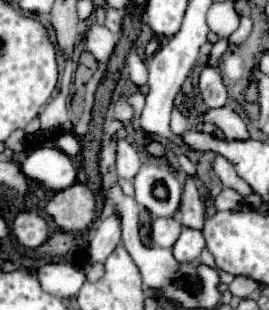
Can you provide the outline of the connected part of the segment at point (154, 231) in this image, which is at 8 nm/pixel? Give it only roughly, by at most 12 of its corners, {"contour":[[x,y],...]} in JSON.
{"contour":[[153,219],[151,241],[173,247],[179,219]]}

